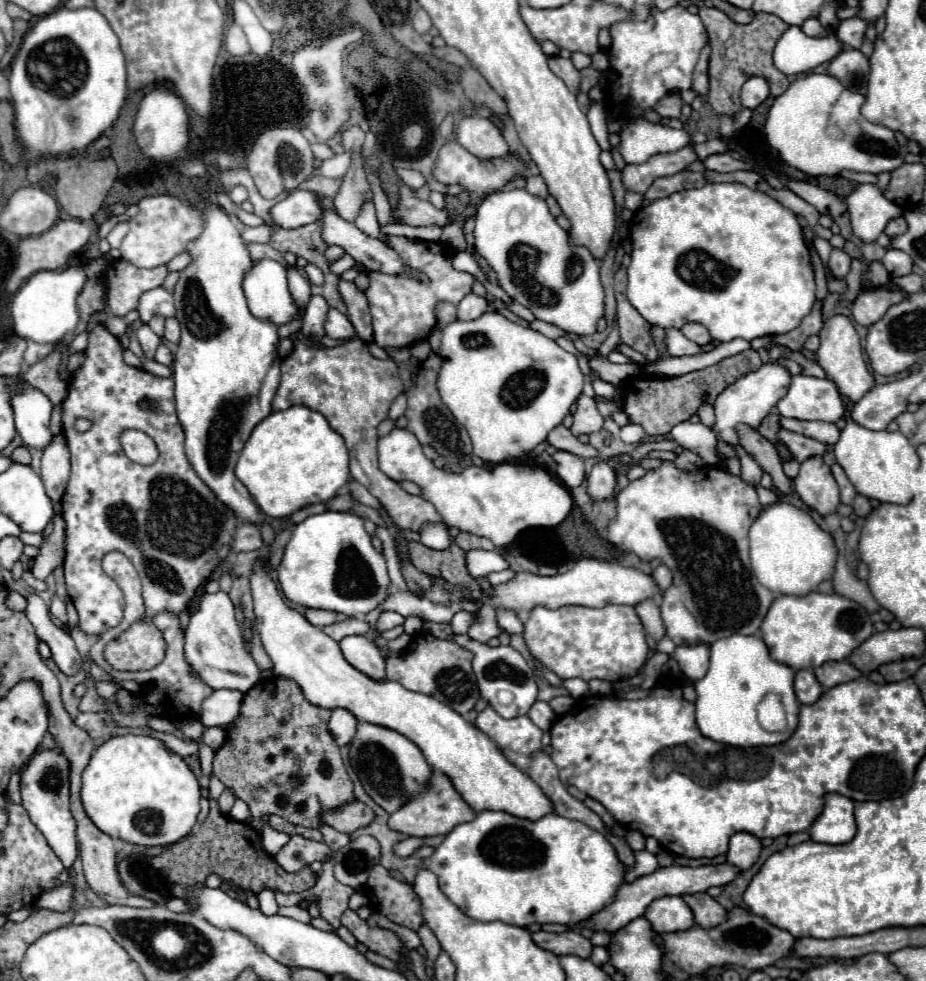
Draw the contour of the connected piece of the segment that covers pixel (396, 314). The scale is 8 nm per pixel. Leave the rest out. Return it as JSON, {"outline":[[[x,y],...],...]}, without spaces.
{"outline":[[[391,237],[389,247],[395,247],[403,263],[411,269],[421,269],[429,275],[429,283],[419,283],[411,275],[383,275],[383,273],[369,273],[369,289],[365,291],[369,299],[369,309],[373,317],[373,341],[379,347],[409,347],[415,341],[423,341],[435,327],[435,313],[433,305],[437,301],[459,303],[465,295],[471,293],[471,285],[475,281],[473,275],[455,271],[451,267],[453,247],[447,243],[425,243],[425,241],[411,241],[407,237]]]}

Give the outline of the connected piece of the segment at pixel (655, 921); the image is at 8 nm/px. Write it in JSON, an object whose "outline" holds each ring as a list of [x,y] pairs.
{"outline":[[[681,897],[655,899],[655,903],[647,907],[645,917],[659,933],[675,933],[695,927],[695,917]]]}

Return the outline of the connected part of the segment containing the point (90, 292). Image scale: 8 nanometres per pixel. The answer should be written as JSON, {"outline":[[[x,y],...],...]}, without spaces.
{"outline":[[[89,279],[89,281],[85,283],[81,295],[79,295],[79,311],[81,311],[83,319],[81,319],[81,323],[79,323],[79,331],[75,331],[75,335],[87,329],[87,323],[89,323],[91,315],[95,313],[95,309],[105,309],[105,285],[101,283],[101,279]]]}

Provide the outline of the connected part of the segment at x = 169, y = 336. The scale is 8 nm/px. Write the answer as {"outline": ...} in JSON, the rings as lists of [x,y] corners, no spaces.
{"outline":[[[167,319],[163,339],[169,343],[179,343],[179,321],[177,319]]]}

